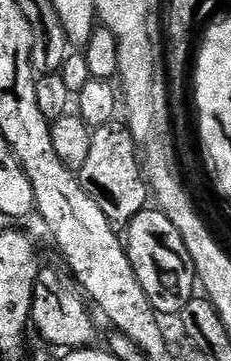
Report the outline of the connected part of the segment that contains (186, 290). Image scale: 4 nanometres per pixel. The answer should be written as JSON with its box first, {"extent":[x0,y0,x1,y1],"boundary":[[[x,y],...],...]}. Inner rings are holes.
{"extent":[127,209,198,316],"boundary":[[[146,209],[128,223],[127,231],[129,260],[135,269],[135,277],[139,277],[139,285],[143,285],[143,293],[147,293],[147,301],[151,301],[158,316],[180,316],[182,309],[195,298],[193,285],[195,287],[198,278],[179,229],[171,225],[164,211]]]}

